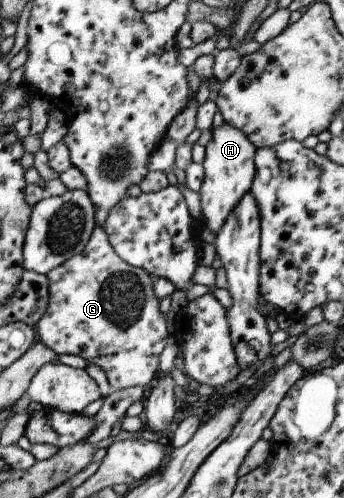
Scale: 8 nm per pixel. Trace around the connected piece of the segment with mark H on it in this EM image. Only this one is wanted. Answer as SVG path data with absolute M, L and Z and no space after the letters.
M225 122L211 131L212 138L206 145L206 159L203 163L206 179L200 192L200 201L206 226L217 237L239 201L252 191L255 177L258 175L255 162L258 148L251 143L245 132L229 123Z

